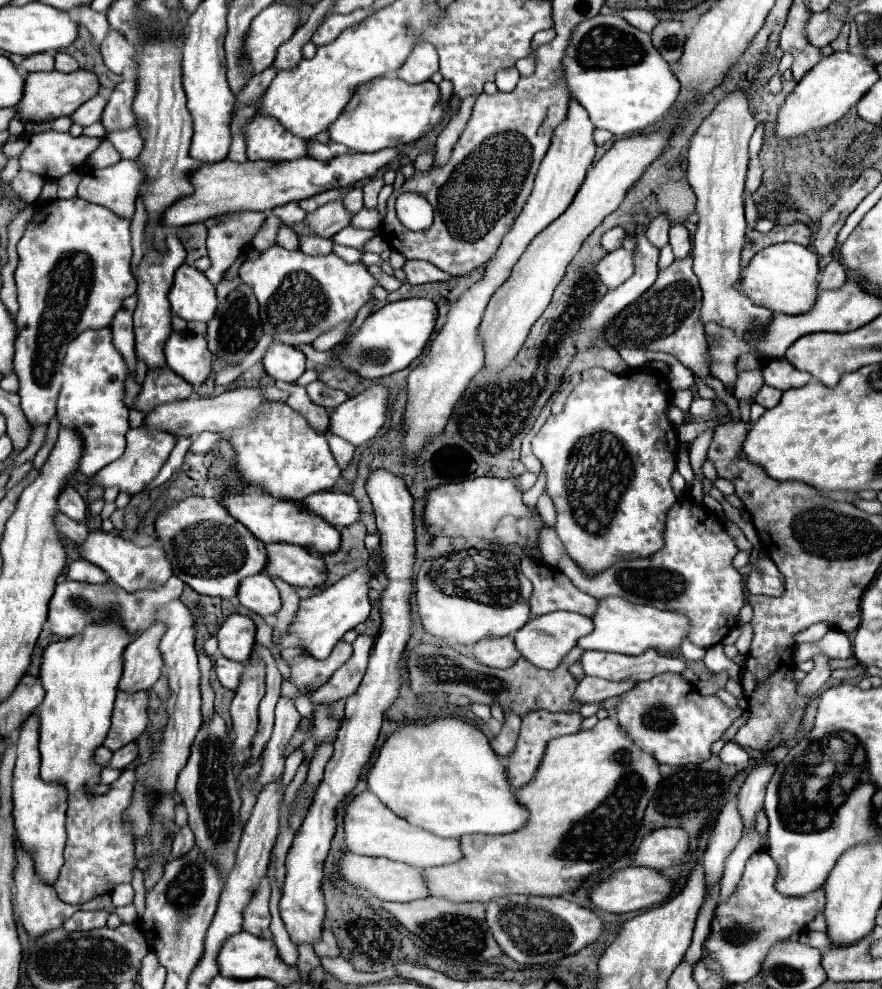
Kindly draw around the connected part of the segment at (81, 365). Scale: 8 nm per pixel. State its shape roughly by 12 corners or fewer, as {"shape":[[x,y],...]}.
{"shape":[[111,330],[67,348],[57,418],[93,478],[125,450],[129,376]]}

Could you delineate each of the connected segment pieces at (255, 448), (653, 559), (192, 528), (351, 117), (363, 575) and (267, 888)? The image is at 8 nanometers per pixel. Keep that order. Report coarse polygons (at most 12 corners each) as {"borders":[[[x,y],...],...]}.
{"borders":[[[285,402],[229,440],[245,482],[277,498],[331,490],[327,436]],[[681,496],[665,546],[587,574],[595,598],[685,614],[709,648],[745,604],[737,548],[715,512]],[[213,498],[165,506],[173,574],[233,598],[265,544]],[[381,76],[355,88],[327,138],[403,146],[447,106],[437,84]],[[363,566],[301,600],[291,636],[327,658],[369,618]],[[269,876],[245,906],[243,930],[273,940]]]}

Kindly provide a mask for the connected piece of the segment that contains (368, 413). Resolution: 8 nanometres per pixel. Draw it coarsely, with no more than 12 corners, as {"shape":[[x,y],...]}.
{"shape":[[373,384],[329,414],[329,434],[353,446],[385,424],[387,388]]}

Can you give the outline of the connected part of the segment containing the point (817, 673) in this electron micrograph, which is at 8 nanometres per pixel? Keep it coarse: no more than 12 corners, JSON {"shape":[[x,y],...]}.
{"shape":[[827,656],[813,658],[815,668],[797,686],[811,698],[831,676]]}

